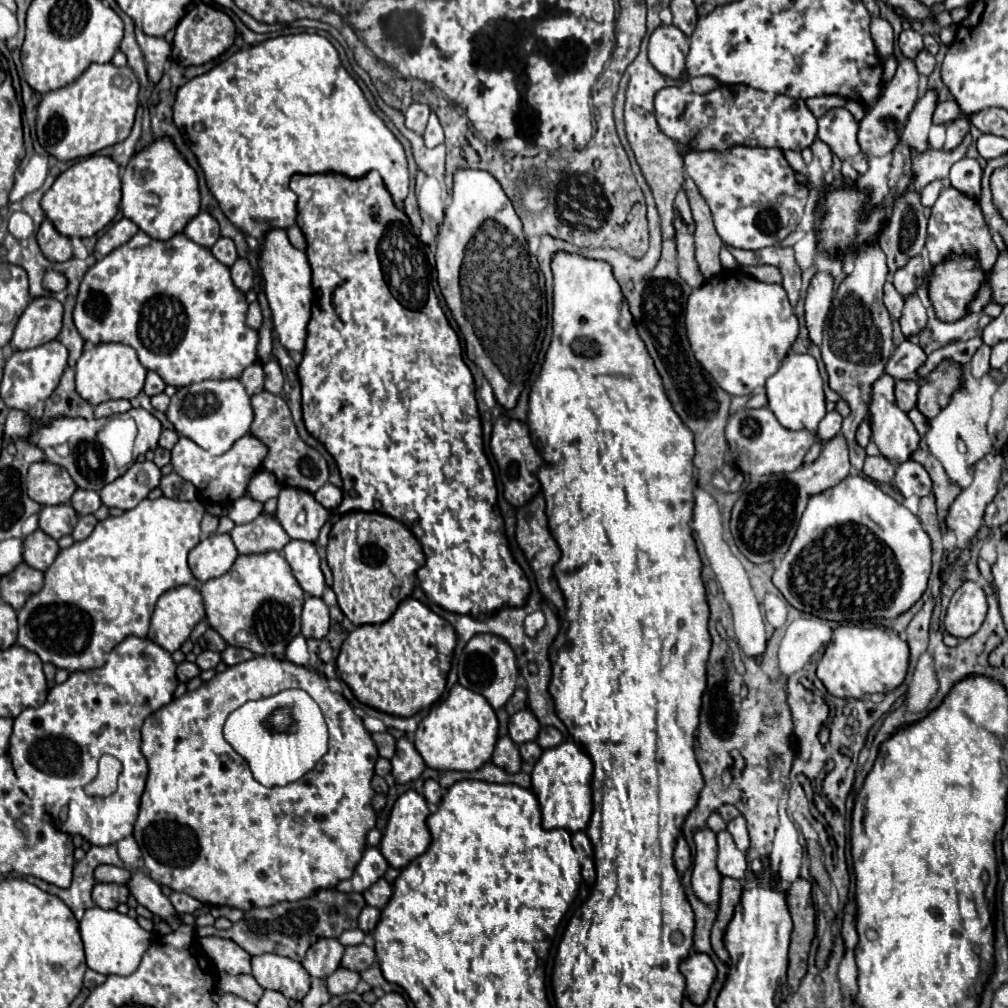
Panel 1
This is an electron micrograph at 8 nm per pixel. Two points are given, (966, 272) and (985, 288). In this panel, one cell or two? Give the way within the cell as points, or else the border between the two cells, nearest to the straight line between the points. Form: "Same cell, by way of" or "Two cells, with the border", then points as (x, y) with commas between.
Two cells, with the border (967, 315), (966, 306), (976, 295), (976, 292), (978, 292), (978, 288), (984, 282), (985, 277)

